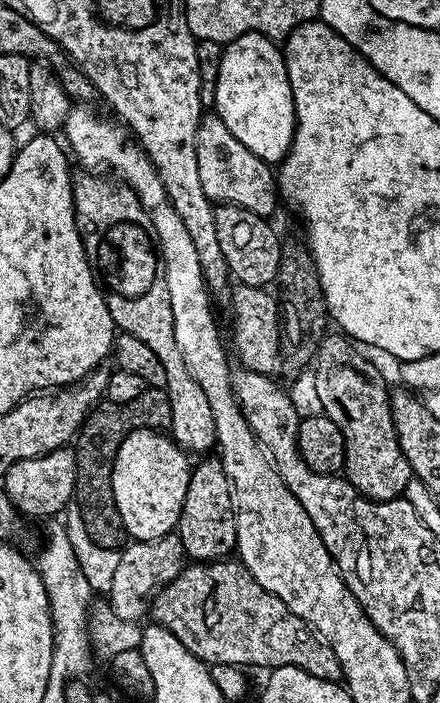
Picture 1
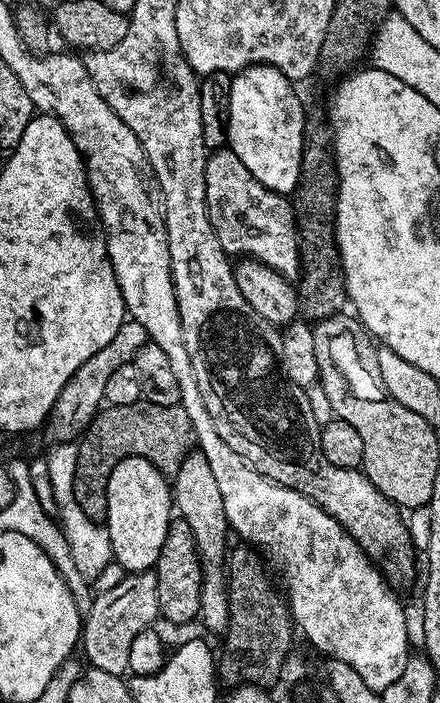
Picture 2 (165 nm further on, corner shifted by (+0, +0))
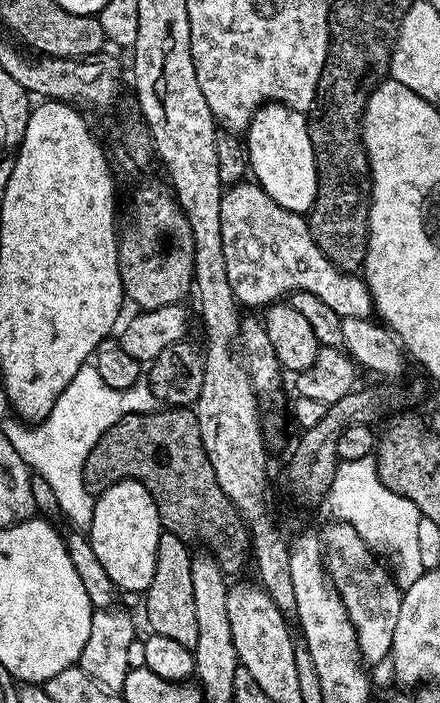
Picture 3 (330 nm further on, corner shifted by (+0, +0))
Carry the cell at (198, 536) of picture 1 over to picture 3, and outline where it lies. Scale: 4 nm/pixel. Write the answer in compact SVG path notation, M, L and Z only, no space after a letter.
M161 531L154 566L154 582L150 582L143 600L145 599L144 612L148 615L149 629L153 633L193 649L198 642L198 618L194 614L194 581L190 578L193 553L188 552L188 548L189 545L182 538Z

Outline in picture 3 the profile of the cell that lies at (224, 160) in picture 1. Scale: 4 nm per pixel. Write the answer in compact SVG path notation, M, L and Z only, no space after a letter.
M241 182L223 189L221 234L226 278L230 278L230 290L234 290L236 303L245 309L260 310L293 292L305 292L314 294L314 298L322 298L322 302L326 302L326 306L330 306L330 310L342 318L369 318L373 315L372 292L368 283L359 275L338 270L334 262L326 260L310 234L307 219L301 213L278 206L278 202L274 202L274 198L270 198L270 194L266 194L266 190L262 190L259 184Z

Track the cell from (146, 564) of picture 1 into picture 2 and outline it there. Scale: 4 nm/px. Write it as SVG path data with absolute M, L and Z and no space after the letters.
M155 571L129 572L121 575L121 580L117 584L112 584L101 596L97 595L82 620L82 652L88 658L88 664L98 670L106 670L106 674L114 674L123 677L128 672L130 662L130 645L134 638L138 638L140 632L149 631L152 624L160 616L158 606L158 582Z

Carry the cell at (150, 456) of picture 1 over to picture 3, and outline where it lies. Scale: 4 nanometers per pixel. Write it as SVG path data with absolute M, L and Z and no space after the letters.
M123 480L95 497L95 502L93 522L86 531L95 557L121 593L147 593L150 582L154 582L158 538L162 531L156 499L142 482Z

